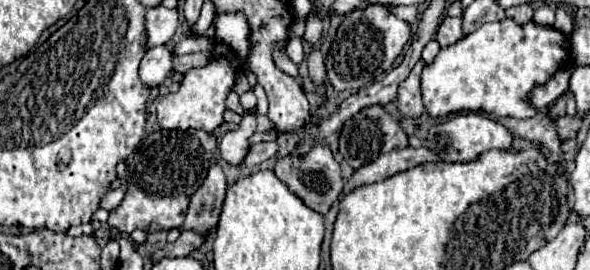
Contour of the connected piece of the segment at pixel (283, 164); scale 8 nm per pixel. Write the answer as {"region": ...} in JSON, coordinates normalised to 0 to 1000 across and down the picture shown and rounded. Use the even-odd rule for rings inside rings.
{"region":[[[551,526],[534,533],[520,570],[514,578],[497,578],[497,570],[483,570],[473,578],[466,600],[466,644],[469,659],[476,659],[490,704],[497,719],[503,719],[527,778],[541,785],[541,793],[554,793],[561,756],[571,741],[571,726],[581,704],[581,667],[578,667],[578,615],[575,600],[564,585],[558,541]]]}

